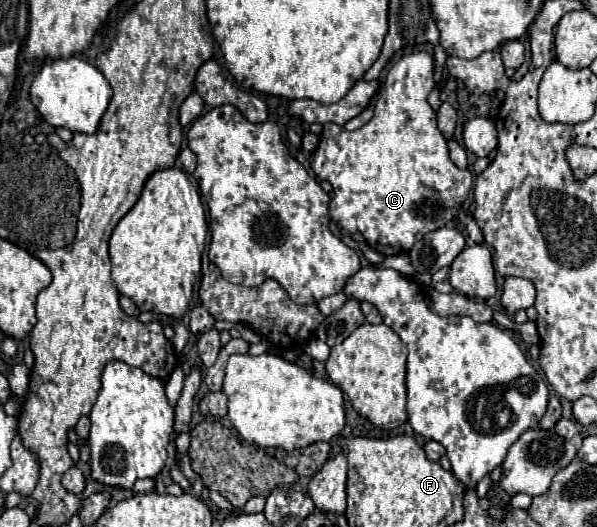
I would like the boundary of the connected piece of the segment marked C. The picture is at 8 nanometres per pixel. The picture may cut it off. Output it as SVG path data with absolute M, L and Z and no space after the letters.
M426 52L402 56L388 72L378 94L374 116L362 128L348 132L336 124L324 124L320 144L312 152L312 170L334 188L328 216L346 232L360 232L382 256L408 252L424 234L446 226L472 188L470 170L460 170L448 156L448 144L436 126L436 112L426 102L434 88L434 58Z

